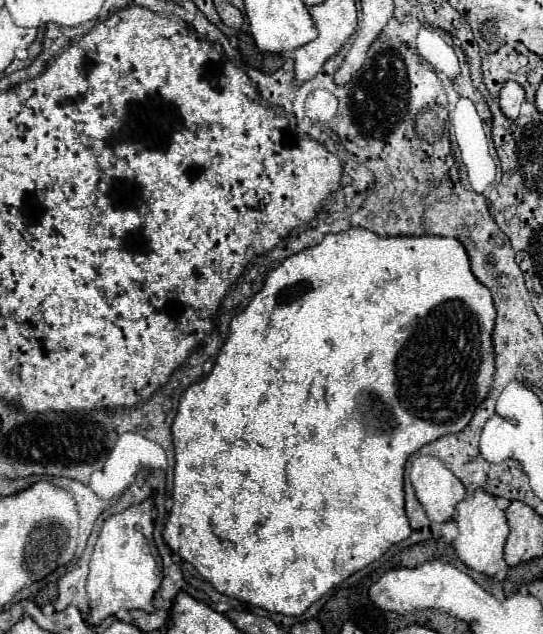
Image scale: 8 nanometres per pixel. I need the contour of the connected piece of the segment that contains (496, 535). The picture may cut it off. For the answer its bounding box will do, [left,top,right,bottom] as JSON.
[454,488,509,582]

